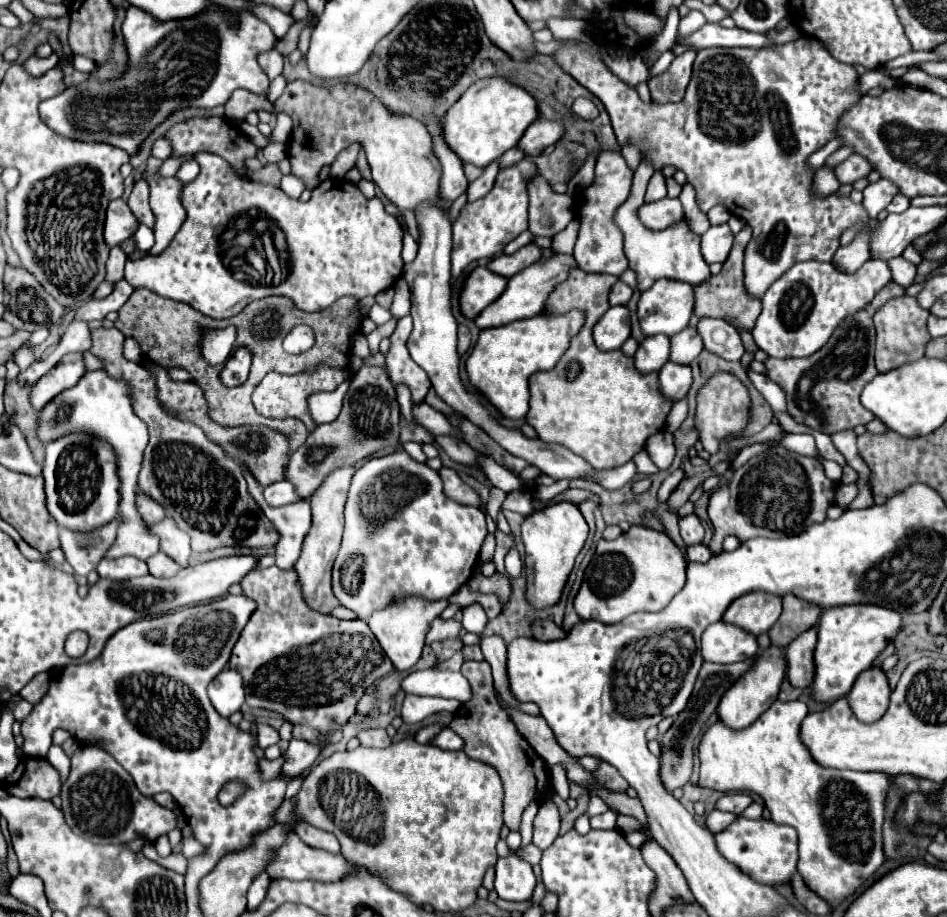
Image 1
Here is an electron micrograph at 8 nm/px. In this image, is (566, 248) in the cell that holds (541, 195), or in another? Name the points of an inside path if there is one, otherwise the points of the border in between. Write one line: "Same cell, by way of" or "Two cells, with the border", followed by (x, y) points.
Two cells, with the border (552, 238), (556, 234), (563, 231), (568, 226), (568, 224), (576, 217)

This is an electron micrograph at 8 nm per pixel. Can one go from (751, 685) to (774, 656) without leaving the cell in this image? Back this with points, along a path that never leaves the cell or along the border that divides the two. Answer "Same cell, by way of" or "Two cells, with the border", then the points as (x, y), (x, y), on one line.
Same cell, by way of (759, 673)

